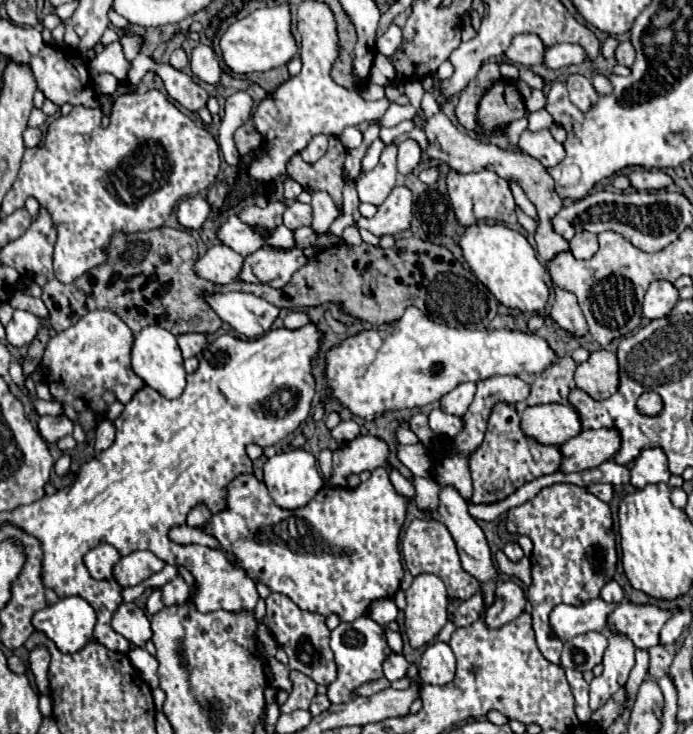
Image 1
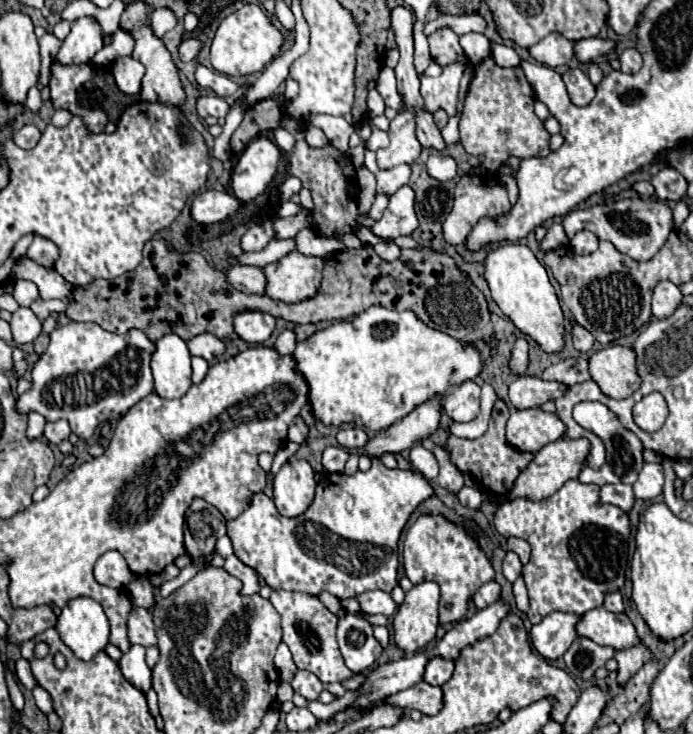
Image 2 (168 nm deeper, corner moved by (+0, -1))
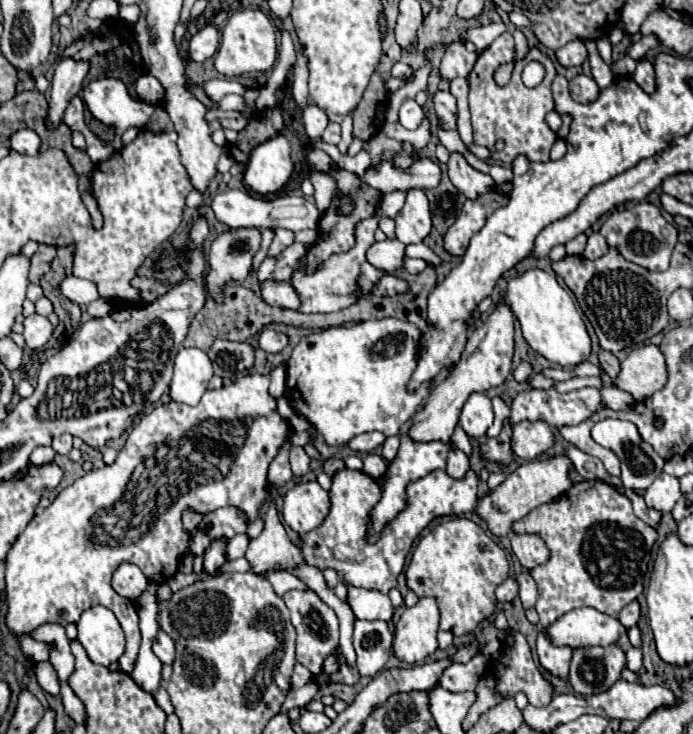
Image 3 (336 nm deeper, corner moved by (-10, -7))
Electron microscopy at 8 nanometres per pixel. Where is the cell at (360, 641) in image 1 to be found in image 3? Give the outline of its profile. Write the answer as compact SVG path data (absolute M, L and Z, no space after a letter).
M382 621L354 623L354 649L358 655L356 669L362 677L374 677L384 669L392 653L392 633Z

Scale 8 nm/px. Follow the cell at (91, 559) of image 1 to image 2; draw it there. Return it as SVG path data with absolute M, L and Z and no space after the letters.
M106 551L96 561L94 577L96 577L98 583L102 583L106 587L122 589L122 587L126 587L134 579L134 573L128 569L126 559L118 551Z

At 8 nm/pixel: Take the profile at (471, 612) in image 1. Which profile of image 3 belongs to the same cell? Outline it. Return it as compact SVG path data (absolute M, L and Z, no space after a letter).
M506 579L502 585L498 585L498 589L496 589L496 599L498 599L498 603L508 603L508 601L512 601L514 597L518 595L518 583L516 583L516 579Z

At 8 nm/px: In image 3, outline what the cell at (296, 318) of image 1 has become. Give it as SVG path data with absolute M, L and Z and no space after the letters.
M280 363L270 373L270 395L274 395L274 397L284 395L284 389L286 389L286 365L288 363Z

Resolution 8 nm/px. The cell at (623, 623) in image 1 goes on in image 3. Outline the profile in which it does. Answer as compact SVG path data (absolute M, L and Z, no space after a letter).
M582 607L562 615L558 623L552 623L544 631L558 647L606 647L618 643L620 635L626 633L626 627L616 617L594 611L592 607Z

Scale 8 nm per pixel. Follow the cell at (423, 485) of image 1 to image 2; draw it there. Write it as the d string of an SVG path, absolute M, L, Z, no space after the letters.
M522 577L514 583L514 599L516 599L518 611L528 613L528 609L530 609L530 605L528 605L528 593L526 593L526 585L524 585Z

